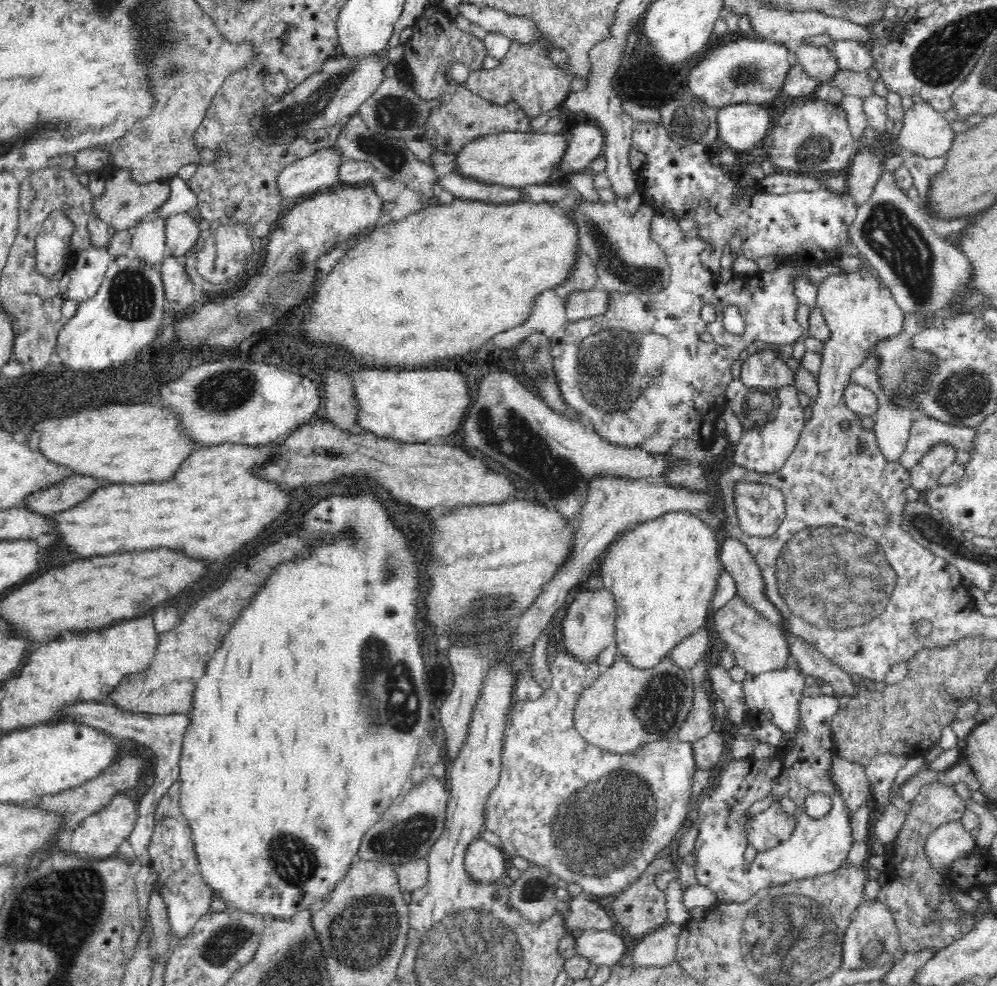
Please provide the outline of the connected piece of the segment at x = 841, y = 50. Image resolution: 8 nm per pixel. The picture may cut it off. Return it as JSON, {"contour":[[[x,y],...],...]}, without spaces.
{"contour":[[[833,39],[833,43],[832,54],[836,58],[837,68],[863,72],[871,66],[866,45],[850,39]]]}

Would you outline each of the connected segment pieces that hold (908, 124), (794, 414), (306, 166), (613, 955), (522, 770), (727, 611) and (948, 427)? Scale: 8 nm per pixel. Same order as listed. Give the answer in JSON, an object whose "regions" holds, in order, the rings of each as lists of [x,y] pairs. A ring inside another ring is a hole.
{"regions":[[[[915,100],[909,110],[904,111],[902,126],[894,146],[902,152],[919,155],[925,158],[937,158],[946,156],[953,143],[954,131],[951,122],[946,120],[944,113],[936,110],[926,101]]],[[[795,387],[779,390],[777,396],[780,399],[780,408],[776,411],[774,418],[764,426],[744,430],[741,439],[735,445],[734,462],[737,469],[772,472],[784,464],[806,420],[804,408],[798,402],[796,393]]],[[[324,148],[283,168],[274,178],[274,192],[279,202],[298,196],[313,196],[338,183],[338,159],[333,150]]],[[[612,929],[582,931],[574,939],[574,956],[594,966],[612,966],[622,958],[625,941]]],[[[558,652],[557,657],[550,662],[550,672],[552,673],[552,683],[550,688],[543,690],[543,693],[536,699],[514,699],[508,714],[506,714],[506,724],[504,724],[504,734],[502,736],[502,754],[501,754],[501,774],[498,784],[490,793],[485,807],[485,829],[491,830],[500,836],[500,848],[508,856],[522,856],[526,860],[533,862],[536,867],[546,870],[554,880],[561,878],[568,884],[580,884],[582,886],[582,895],[584,897],[605,896],[614,894],[622,888],[626,888],[629,882],[636,880],[639,874],[646,868],[648,862],[654,858],[658,850],[664,848],[664,844],[672,840],[674,836],[680,836],[683,830],[688,826],[690,819],[687,812],[690,803],[692,777],[695,773],[694,757],[692,757],[692,747],[689,742],[677,739],[662,739],[642,745],[638,750],[630,754],[614,754],[610,751],[603,751],[600,747],[586,742],[574,729],[572,710],[580,694],[584,692],[602,673],[603,668],[596,661],[588,664],[580,664],[574,659],[570,659],[568,653]]],[[[738,592],[725,606],[715,612],[714,628],[720,639],[733,651],[735,662],[746,674],[756,676],[795,665],[785,632],[750,606]]],[[[916,415],[906,450],[899,458],[906,468],[918,461],[938,445],[948,445],[955,450],[968,451],[972,440],[972,427],[948,424],[934,417]]]]}

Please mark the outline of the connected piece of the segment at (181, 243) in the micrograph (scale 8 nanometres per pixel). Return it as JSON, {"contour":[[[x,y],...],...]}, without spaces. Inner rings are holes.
{"contour":[[[178,213],[164,219],[164,245],[166,254],[183,259],[198,238],[200,222],[192,213]]]}

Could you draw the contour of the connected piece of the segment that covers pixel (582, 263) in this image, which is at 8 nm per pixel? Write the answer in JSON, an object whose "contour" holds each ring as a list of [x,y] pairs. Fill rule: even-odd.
{"contour":[[[581,248],[574,250],[574,260],[570,264],[570,270],[566,276],[554,284],[553,290],[558,296],[564,299],[564,296],[572,290],[589,290],[598,283],[597,268],[592,259]]]}

